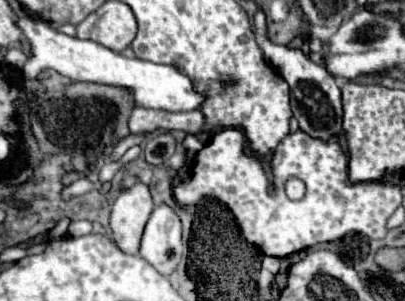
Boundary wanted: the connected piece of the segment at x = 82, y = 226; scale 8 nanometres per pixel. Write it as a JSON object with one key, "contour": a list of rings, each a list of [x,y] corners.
{"contour":[[[74,221],[68,227],[68,235],[72,237],[80,237],[80,235],[88,235],[92,231],[92,223],[90,221]]]}

